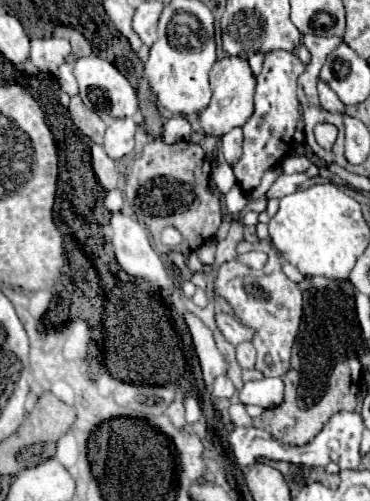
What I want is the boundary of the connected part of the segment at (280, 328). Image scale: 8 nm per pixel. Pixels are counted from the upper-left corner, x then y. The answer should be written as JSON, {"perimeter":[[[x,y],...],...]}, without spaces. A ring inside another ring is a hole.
{"perimeter":[[[260,240],[258,244],[242,242],[238,246],[238,254],[250,252],[250,250],[262,250],[268,254],[268,262],[262,270],[250,270],[248,266],[240,264],[238,260],[230,260],[220,266],[216,276],[216,294],[220,294],[228,304],[232,306],[238,320],[254,330],[252,344],[258,352],[256,356],[256,370],[260,370],[264,376],[284,376],[290,368],[290,350],[294,346],[300,318],[302,318],[302,292],[296,282],[286,278],[282,272],[278,250],[270,244]],[[270,354],[274,360],[274,366],[268,368],[264,364],[264,356]]]}

